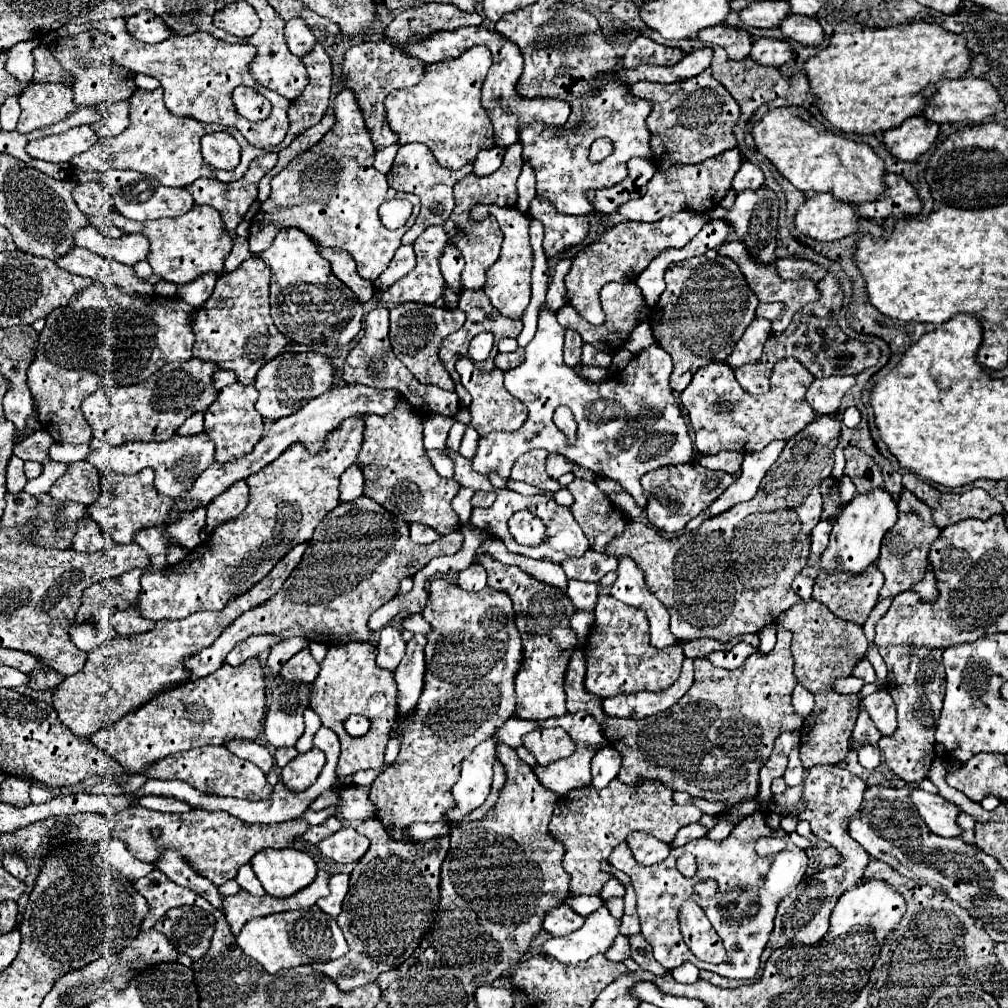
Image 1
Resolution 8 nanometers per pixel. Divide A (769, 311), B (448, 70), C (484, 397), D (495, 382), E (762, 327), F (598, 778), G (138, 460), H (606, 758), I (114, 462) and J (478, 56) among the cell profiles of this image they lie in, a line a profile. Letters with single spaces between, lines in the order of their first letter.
A
B J
C D
E
F H
G I

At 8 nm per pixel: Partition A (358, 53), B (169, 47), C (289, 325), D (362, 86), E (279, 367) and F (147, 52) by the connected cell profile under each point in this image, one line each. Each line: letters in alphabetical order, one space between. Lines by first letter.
A D
B F
C
E

